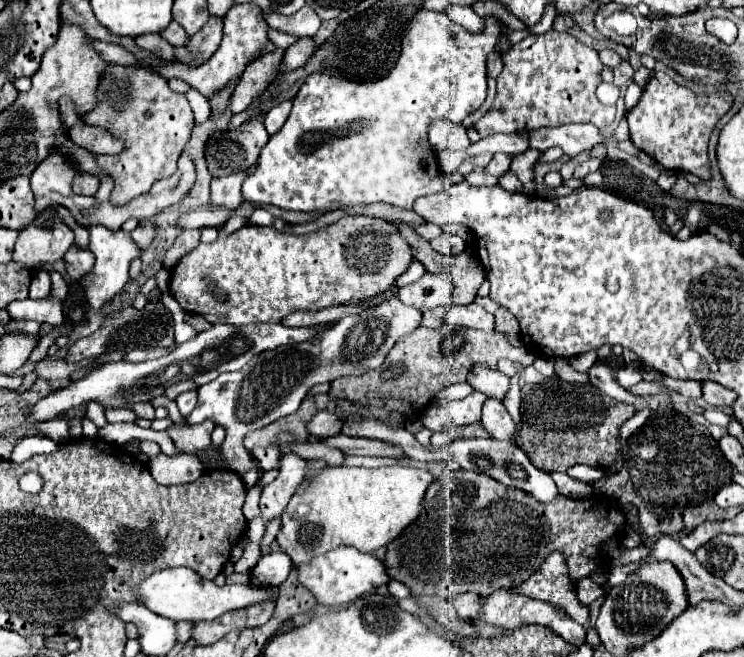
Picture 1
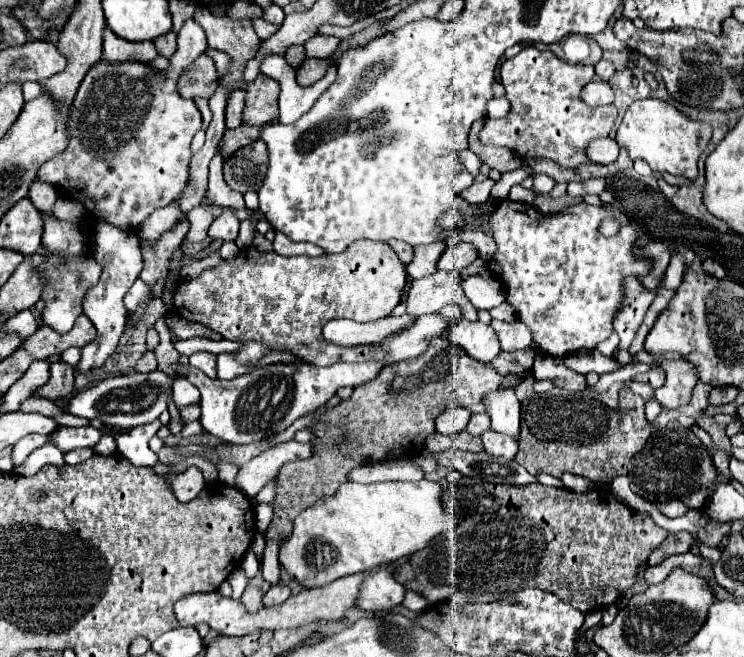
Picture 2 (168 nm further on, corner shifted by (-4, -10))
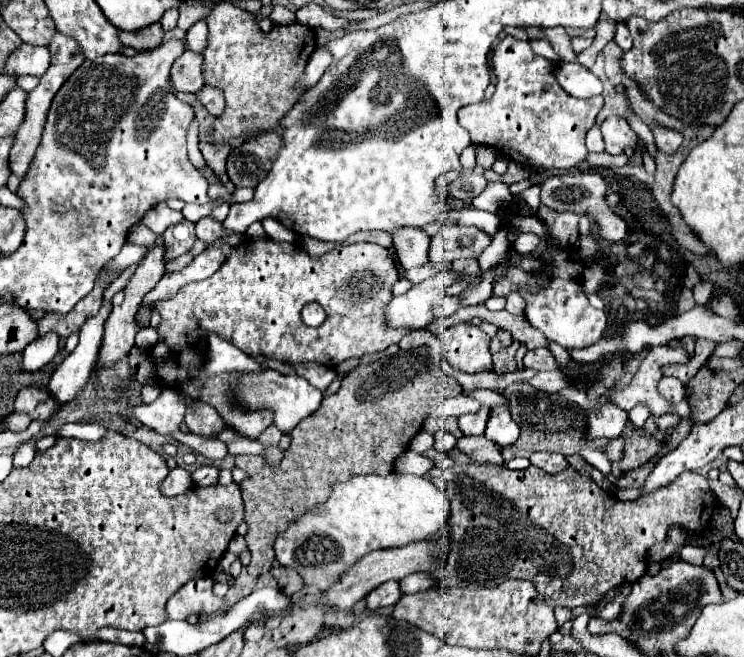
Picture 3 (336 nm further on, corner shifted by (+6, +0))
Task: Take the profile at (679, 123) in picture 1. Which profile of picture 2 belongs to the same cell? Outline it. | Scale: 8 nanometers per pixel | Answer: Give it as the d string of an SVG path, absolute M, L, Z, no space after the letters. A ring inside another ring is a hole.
M660 98L634 100L624 114L624 120L616 132L616 140L628 150L630 158L642 158L656 174L674 174L688 180L698 178L698 158L712 138L712 126L698 122L680 112L674 104Z

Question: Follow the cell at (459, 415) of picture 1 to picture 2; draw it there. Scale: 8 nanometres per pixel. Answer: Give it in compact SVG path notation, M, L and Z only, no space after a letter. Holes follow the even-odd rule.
M480 412L480 414L472 414L470 416L468 426L466 426L466 432L470 436L480 436L488 428L490 428L490 416L486 416L486 412Z

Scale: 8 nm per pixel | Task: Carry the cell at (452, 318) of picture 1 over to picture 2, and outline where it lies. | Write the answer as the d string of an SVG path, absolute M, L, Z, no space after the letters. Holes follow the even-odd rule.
M460 320L450 332L450 340L460 348L464 348L472 358L484 362L490 362L500 352L496 332L492 330L490 324L484 324L480 320L476 322Z

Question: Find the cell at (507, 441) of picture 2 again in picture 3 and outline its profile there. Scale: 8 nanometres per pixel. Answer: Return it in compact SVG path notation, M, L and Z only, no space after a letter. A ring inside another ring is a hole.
M464 436L456 442L456 450L464 452L466 456L470 456L480 464L498 464L498 466L504 464L500 448L492 446L492 442L488 442L484 436Z

